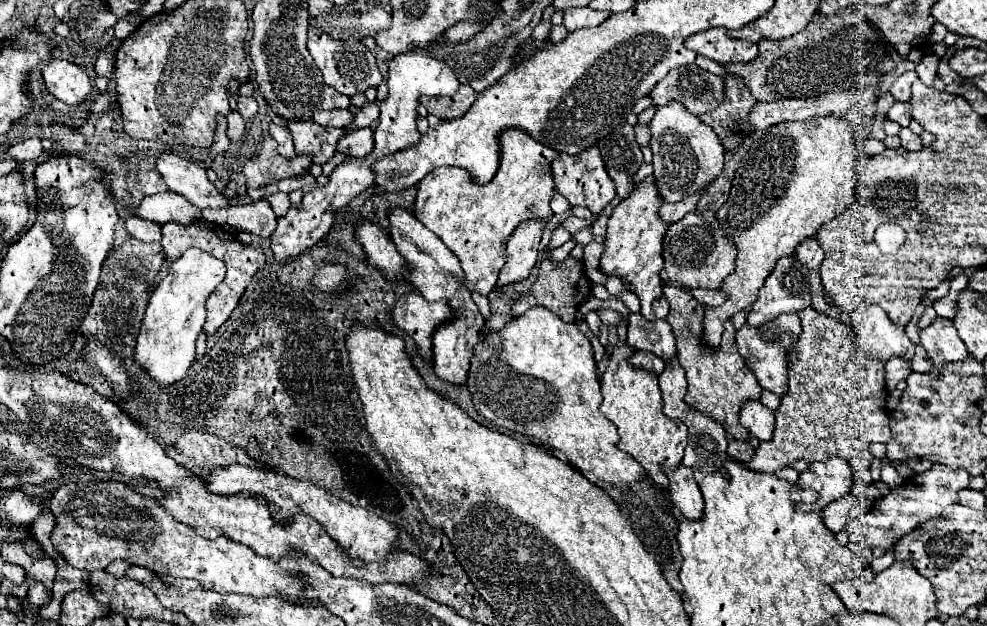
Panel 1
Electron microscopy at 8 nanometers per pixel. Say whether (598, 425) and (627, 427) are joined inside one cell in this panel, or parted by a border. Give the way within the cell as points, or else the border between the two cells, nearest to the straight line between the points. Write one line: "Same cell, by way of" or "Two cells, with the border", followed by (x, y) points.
Two cells, with the border (600, 386), (603, 402), (600, 404), (599, 409), (610, 422), (616, 425), (619, 434), (616, 446), (622, 452), (630, 454), (640, 465)

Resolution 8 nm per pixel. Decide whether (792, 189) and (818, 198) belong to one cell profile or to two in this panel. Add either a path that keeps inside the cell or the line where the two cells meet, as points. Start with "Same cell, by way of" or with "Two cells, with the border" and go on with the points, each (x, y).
Same cell, by way of (805, 193)

